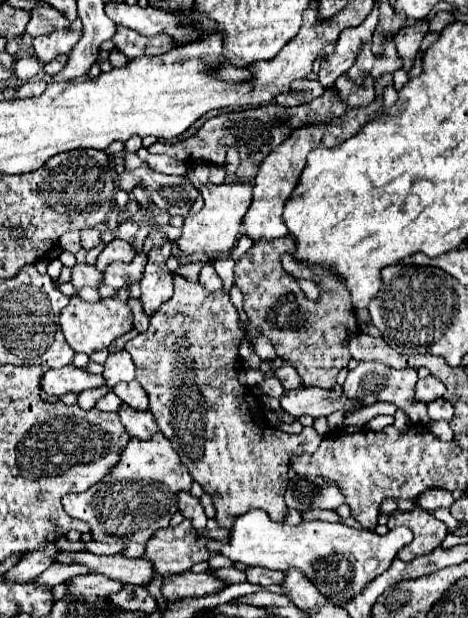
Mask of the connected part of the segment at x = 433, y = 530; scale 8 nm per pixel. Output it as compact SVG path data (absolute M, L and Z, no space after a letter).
M416 507L414 511L394 511L388 517L388 529L398 525L408 525L408 529L414 533L412 543L398 553L398 559L402 561L412 561L420 555L432 553L448 533L448 527L422 507Z

